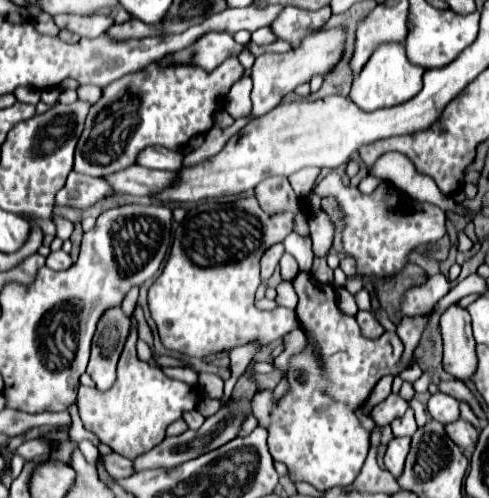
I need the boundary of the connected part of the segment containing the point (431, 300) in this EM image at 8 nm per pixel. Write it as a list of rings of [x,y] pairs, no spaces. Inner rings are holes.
[[[444,274],[430,276],[424,286],[410,288],[406,292],[406,298],[402,300],[402,314],[404,316],[418,316],[428,312],[442,296],[448,294],[450,290],[450,280]]]

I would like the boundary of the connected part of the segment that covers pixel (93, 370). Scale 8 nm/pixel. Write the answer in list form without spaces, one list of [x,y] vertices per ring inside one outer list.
[[[110,308],[98,322],[88,374],[98,390],[110,390],[116,380],[116,364],[130,330],[130,318],[120,308]]]

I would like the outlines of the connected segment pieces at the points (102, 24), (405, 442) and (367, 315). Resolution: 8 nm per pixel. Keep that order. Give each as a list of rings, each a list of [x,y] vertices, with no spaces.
[[[58,14],[54,16],[58,28],[66,28],[74,34],[86,36],[86,38],[96,38],[104,32],[108,32],[108,28],[114,24],[112,16],[104,16],[104,14],[94,14],[94,16],[76,16],[76,14]]]
[[[394,438],[394,440],[388,444],[386,456],[384,456],[384,464],[386,464],[386,468],[388,468],[396,478],[402,476],[402,472],[404,472],[404,462],[406,462],[408,452],[410,452],[410,438]]]
[[[358,310],[356,314],[356,322],[362,328],[362,334],[368,338],[378,338],[384,334],[384,326],[376,320],[376,316],[372,312],[362,312]]]

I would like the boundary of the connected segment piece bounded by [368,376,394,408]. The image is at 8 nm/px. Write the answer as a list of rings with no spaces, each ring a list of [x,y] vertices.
[[[384,376],[384,378],[376,384],[376,388],[372,390],[372,394],[370,394],[370,398],[368,398],[368,406],[370,406],[370,408],[372,408],[374,404],[382,402],[382,400],[390,394],[390,390],[392,390],[392,380],[394,380],[394,376]]]

